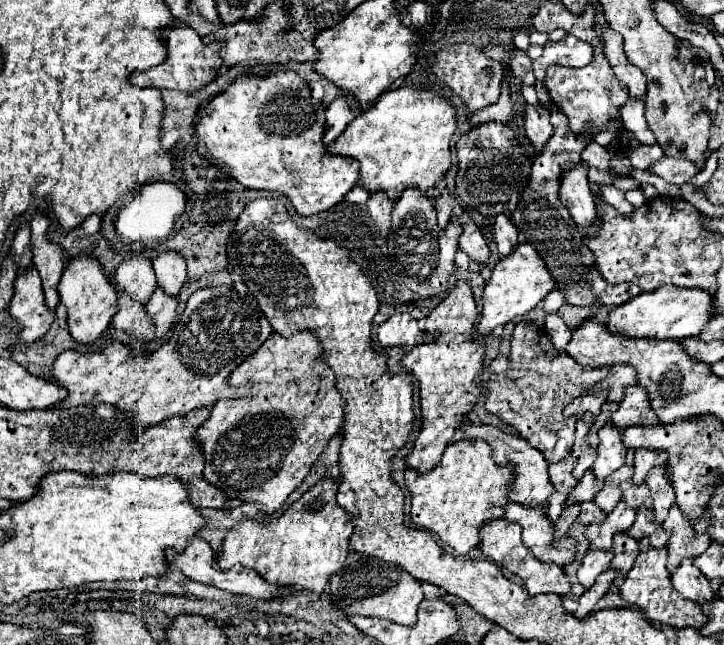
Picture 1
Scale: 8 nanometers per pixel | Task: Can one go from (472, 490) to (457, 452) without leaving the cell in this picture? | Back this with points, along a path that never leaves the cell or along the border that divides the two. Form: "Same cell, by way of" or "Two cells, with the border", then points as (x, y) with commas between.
Same cell, by way of (468, 482)

